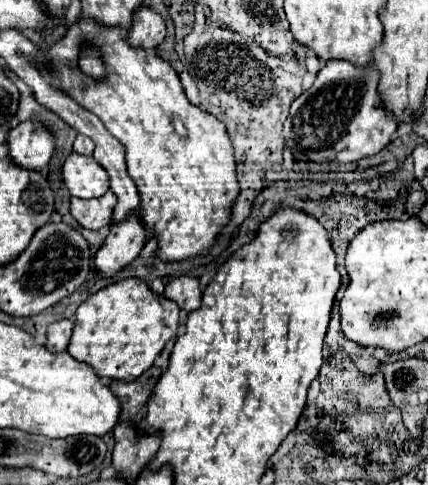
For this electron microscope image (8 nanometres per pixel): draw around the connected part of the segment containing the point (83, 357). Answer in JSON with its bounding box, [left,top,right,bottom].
[46,278,180,380]

